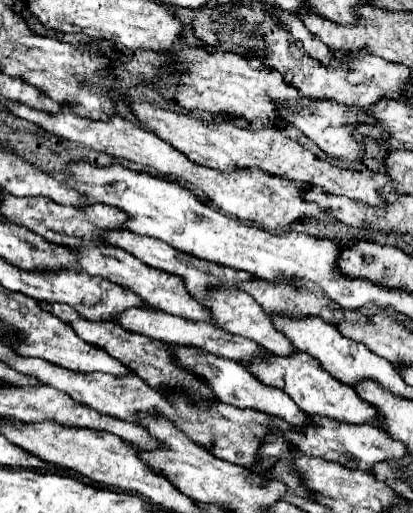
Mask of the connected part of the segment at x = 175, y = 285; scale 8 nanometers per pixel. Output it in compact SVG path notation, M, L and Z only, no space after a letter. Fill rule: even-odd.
M106 246L102 250L82 250L78 248L78 268L84 272L90 272L90 276L104 276L104 278L112 278L112 282L118 282L120 286L126 286L130 290L134 290L148 306L164 310L168 314L176 314L188 320L196 320L196 322L210 322L214 324L214 316L210 310L206 310L206 306L202 302L198 302L196 298L190 296L190 292L186 290L186 284L182 282L182 278L176 278L176 274L168 274L164 270L156 270L146 266L144 262L140 262L138 258L134 258L130 252L116 248L116 246Z

